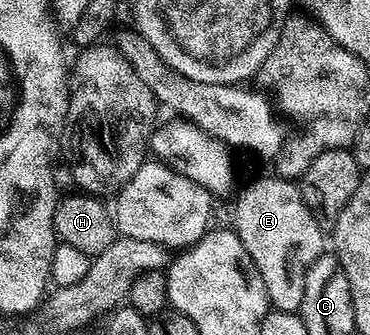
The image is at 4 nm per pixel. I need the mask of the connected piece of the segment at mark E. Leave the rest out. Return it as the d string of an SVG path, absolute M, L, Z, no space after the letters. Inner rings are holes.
M276 175L251 182L237 199L231 225L263 279L270 306L279 313L297 313L303 303L307 271L327 249L323 226L303 203L300 188Z

